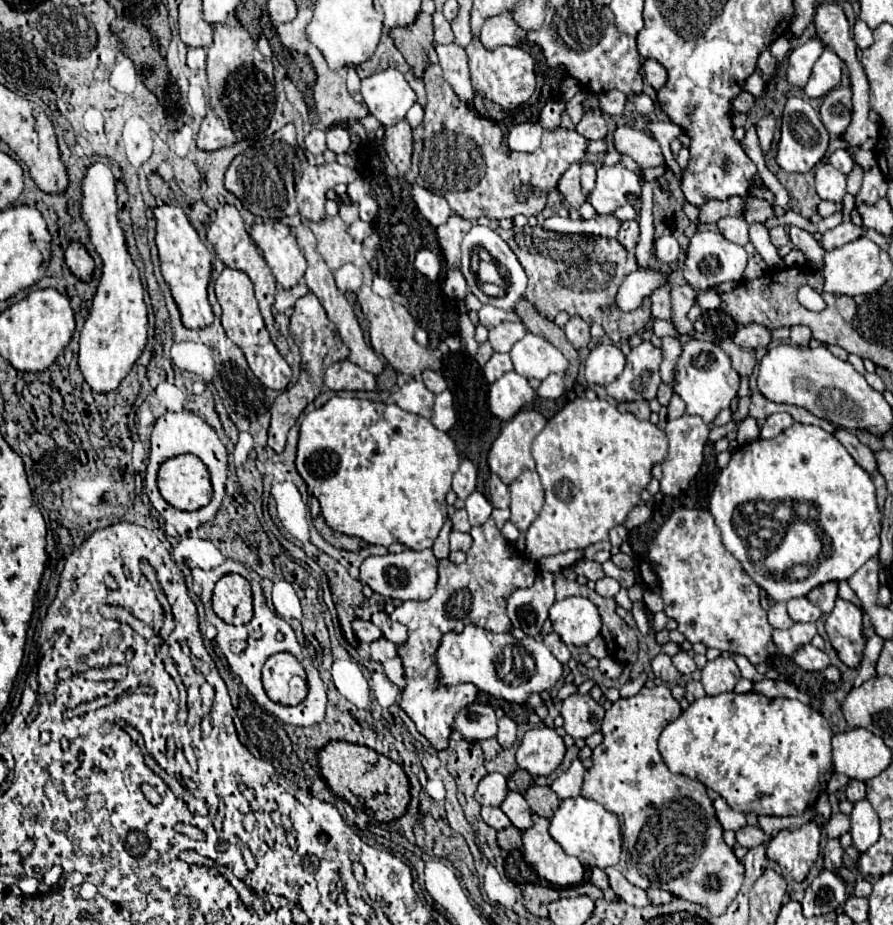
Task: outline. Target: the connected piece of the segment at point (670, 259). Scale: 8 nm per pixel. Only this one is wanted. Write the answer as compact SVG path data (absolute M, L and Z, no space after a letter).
M662 235L656 243L654 243L654 253L658 257L658 261L666 263L666 265L672 265L678 261L678 255L680 255L680 245L678 241L672 237L672 235Z

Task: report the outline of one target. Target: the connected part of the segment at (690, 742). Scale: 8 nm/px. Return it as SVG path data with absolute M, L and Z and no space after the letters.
M750 691L750 693L744 693L744 695L738 695L738 693L720 693L720 695L714 695L714 697L708 697L706 695L706 697L696 699L694 703L690 703L690 707L686 711L682 711L682 715L678 719L674 719L672 723L666 725L666 729L660 735L658 749L660 749L660 755L662 755L664 763L668 765L668 769L672 773L686 775L690 779L700 781L708 789L714 789L732 809L736 809L740 813L756 813L756 815L778 815L778 817L784 817L784 815L802 815L808 807L812 807L816 803L818 795L826 791L828 775L832 775L832 745L830 745L830 739L832 739L830 725L826 723L824 715L818 709L814 709L810 705L804 705L798 699L782 699L782 697L772 699L772 697L764 697L762 693Z

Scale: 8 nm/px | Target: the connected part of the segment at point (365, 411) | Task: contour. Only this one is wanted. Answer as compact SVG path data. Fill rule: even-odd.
M332 397L326 405L308 413L300 425L296 469L308 485L308 493L320 501L322 515L334 531L372 545L390 547L398 541L416 551L432 547L446 521L444 497L450 491L458 463L454 441L444 431L392 403Z

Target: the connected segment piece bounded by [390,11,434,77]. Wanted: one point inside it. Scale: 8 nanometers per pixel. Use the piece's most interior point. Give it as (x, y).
(414, 41)

